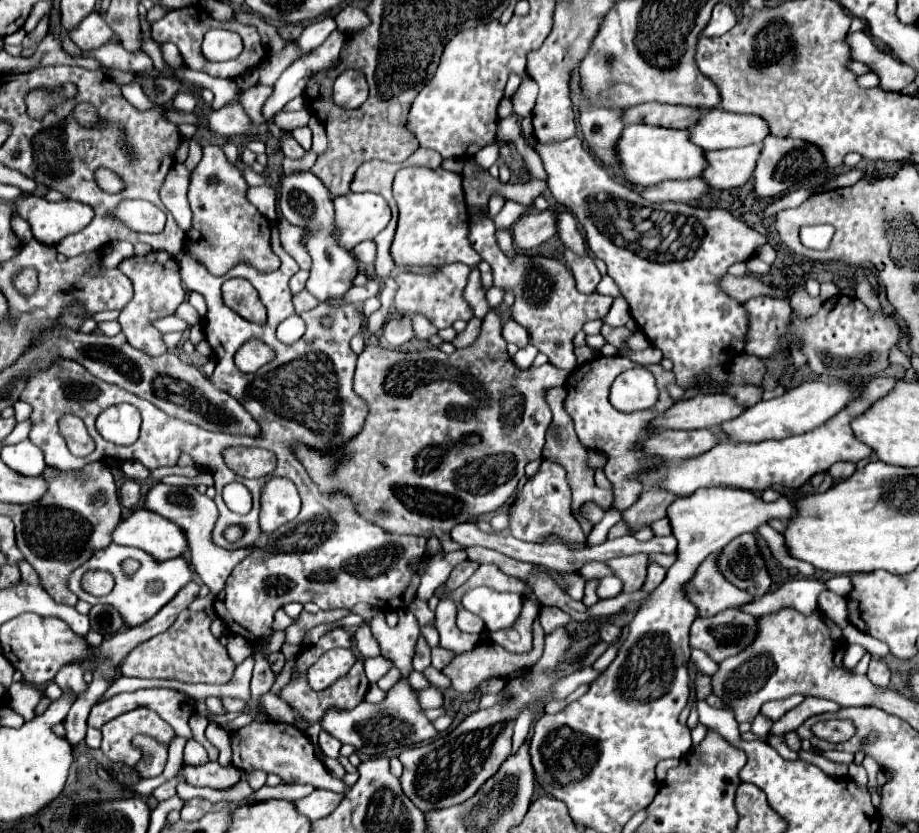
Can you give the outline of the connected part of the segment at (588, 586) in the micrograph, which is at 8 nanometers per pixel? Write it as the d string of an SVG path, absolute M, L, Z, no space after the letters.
M598 579L587 580L584 589L584 597L582 599L583 603L587 607L591 607L599 601L596 594L596 589L598 586Z

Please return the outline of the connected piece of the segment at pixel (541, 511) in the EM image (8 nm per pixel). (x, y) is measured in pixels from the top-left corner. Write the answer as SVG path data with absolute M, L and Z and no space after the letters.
M541 461L541 467L533 479L529 479L517 497L515 505L507 509L511 513L511 535L521 541L541 543L547 533L557 533L565 541L573 543L571 549L581 549L585 533L581 525L571 517L571 487L567 481L567 471L557 461Z

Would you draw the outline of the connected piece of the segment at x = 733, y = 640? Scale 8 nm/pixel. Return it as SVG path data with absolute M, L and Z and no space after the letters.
M729 609L717 613L715 617L697 617L691 625L691 647L707 651L711 659L717 663L747 649L755 641L755 637L757 637L757 617L743 613L739 609Z

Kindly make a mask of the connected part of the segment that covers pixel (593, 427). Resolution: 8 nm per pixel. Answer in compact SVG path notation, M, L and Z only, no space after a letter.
M599 357L599 359L593 359L591 363L577 367L577 371L575 371L577 385L573 385L575 373L571 375L571 379L567 383L567 413L575 421L575 431L577 431L579 441L583 441L583 445L587 445L595 451L603 451L609 457L603 472L611 482L611 491L613 491L613 505L611 507L621 513L625 509L629 509L639 499L639 495L643 491L643 485L639 481L635 481L635 473L641 473L645 467L649 467L649 463L641 465L641 459L659 461L655 457L649 457L643 451L643 441L655 433L655 429L651 427L651 421L657 419L661 413L665 413L673 405L673 399L669 397L667 385L675 383L673 371L665 371L661 365L649 365L649 371L655 377L659 377L659 391L661 391L659 405L655 405L655 409L649 409L643 413L629 413L629 415L619 413L609 403L609 387L617 375L621 375L623 371L627 371L631 367L635 367L635 363L629 361L627 357Z

